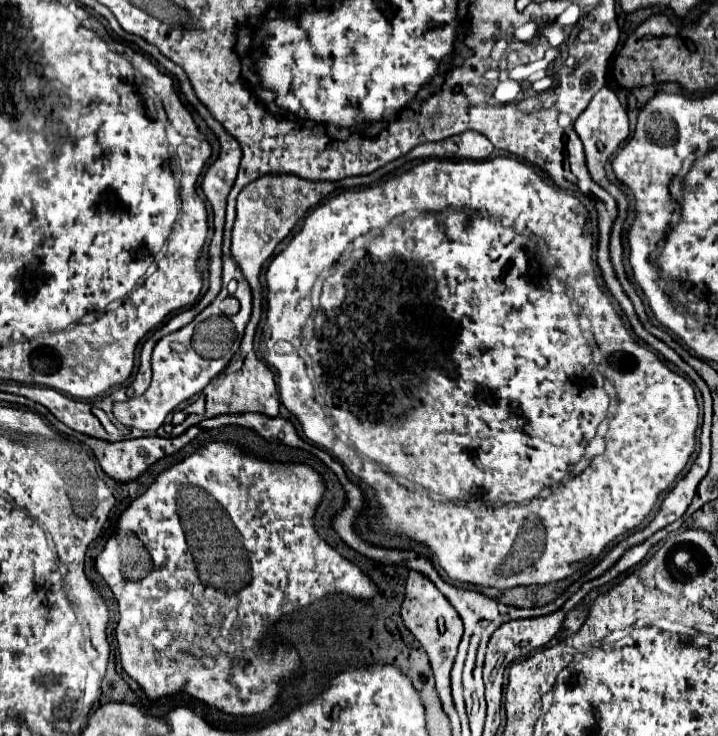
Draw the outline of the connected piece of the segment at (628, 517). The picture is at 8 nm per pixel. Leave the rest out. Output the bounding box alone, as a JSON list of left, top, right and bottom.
[260,156,699,590]

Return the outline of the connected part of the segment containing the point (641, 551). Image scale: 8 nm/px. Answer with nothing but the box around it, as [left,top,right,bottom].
[608,532,662,578]

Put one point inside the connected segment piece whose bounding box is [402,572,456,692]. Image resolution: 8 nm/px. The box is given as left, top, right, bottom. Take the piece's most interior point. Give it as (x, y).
(427, 615)

